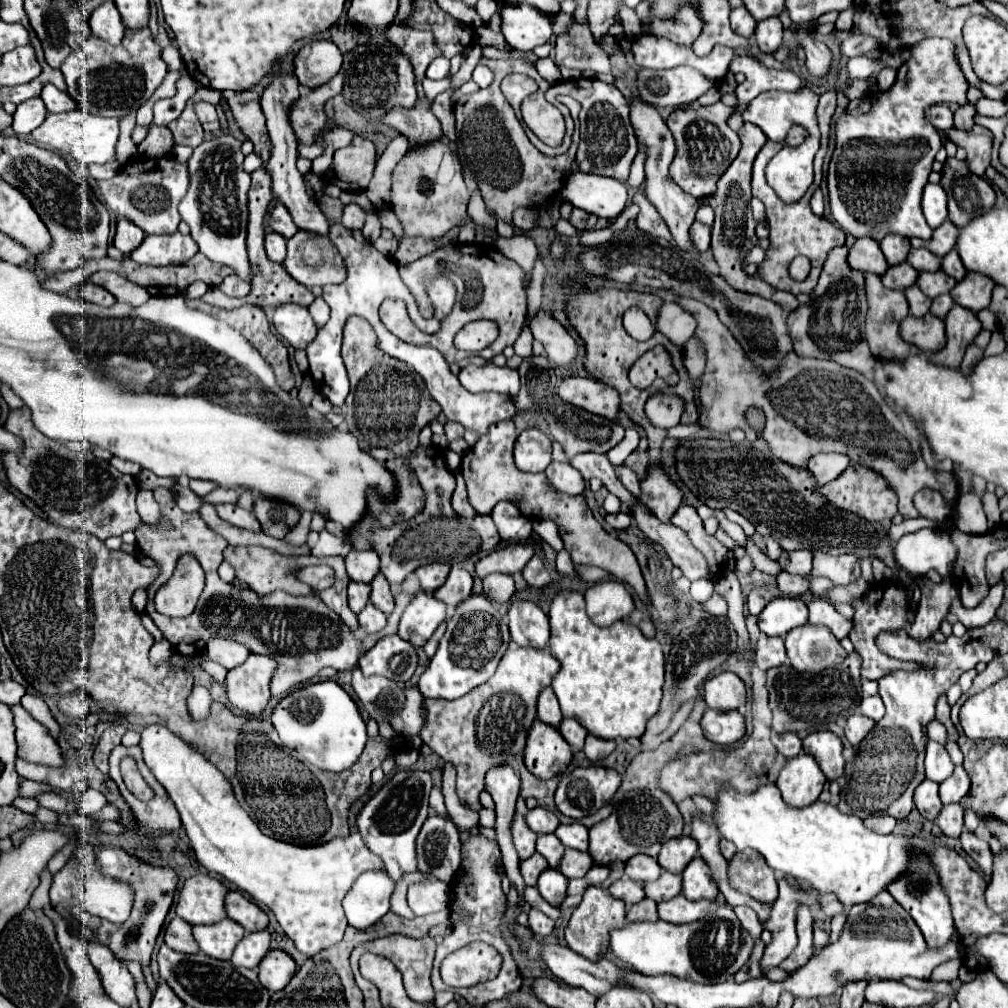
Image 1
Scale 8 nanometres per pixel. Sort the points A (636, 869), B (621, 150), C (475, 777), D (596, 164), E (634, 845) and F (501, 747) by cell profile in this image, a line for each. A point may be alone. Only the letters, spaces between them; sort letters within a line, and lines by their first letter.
A
B D
C F
E

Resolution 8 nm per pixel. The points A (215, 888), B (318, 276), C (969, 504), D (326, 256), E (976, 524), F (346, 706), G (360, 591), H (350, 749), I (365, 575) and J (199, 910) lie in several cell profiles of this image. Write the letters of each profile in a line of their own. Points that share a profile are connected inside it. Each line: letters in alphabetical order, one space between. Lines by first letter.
A J
B D
C E
F H
G
I

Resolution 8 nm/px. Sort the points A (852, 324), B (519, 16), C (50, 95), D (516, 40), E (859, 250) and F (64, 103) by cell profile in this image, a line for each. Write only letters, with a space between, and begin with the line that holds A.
A
B D
C F
E

